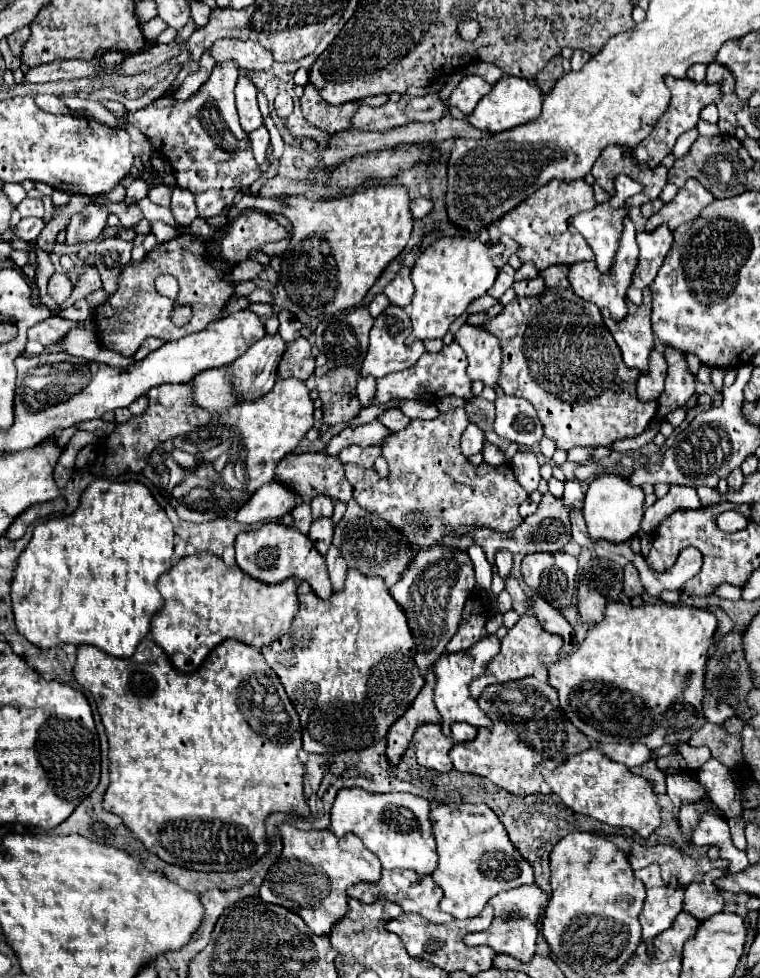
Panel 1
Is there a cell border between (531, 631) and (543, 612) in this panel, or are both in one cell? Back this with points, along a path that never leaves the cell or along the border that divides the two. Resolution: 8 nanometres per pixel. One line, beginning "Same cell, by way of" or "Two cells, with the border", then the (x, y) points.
Two cells, with the border (535, 616), (539, 624), (547, 632), (561, 636), (564, 642), (560, 653), (562, 656)

